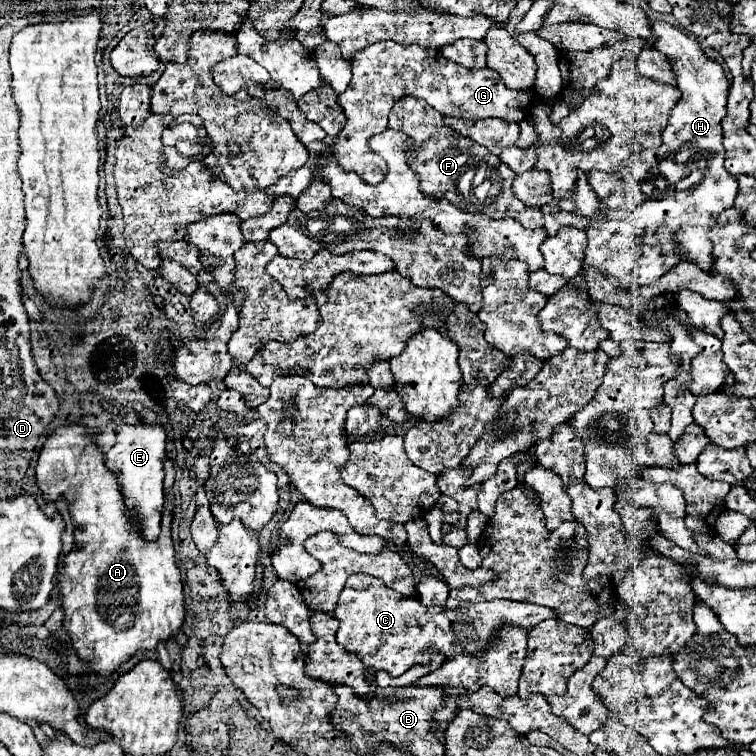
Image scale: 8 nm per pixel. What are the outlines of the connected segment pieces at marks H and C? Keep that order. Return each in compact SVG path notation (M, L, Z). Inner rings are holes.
M655 18L649 22L651 32L655 34L655 48L671 58L671 68L675 72L691 72L677 76L681 100L675 110L671 110L661 146L669 152L695 152L697 172L689 172L679 184L667 184L659 172L659 162L669 154L659 146L655 150L651 148L633 154L625 160L623 170L611 174L595 170L589 174L589 184L605 208L589 222L585 264L579 274L567 282L567 286L579 294L589 294L587 270L599 270L601 274L615 278L619 288L651 284L681 260L691 260L701 270L709 270L711 240L707 238L707 232L719 212L733 206L733 198L737 194L737 178L731 178L723 166L725 152L721 118L725 116L729 88L725 72L717 62L703 54L697 40L689 38L679 28ZM677 246L681 254L675 254Z
M353 574L339 596L335 616L341 622L337 642L347 652L357 654L371 672L385 670L389 676L401 676L411 666L429 662L425 656L425 650L429 648L437 648L447 654L447 658L455 658L457 654L475 654L487 646L497 626L517 624L529 630L541 620L555 618L555 610L513 600L467 602L455 610L445 606L423 606L417 594L409 598L389 586L383 586L375 576Z

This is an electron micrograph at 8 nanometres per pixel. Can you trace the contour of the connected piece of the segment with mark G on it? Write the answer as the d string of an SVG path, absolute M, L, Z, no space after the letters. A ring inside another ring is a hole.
M399 42L371 44L353 56L353 78L349 88L339 96L339 104L345 110L347 124L335 136L327 138L333 146L333 156L343 170L357 172L365 182L377 184L383 178L385 162L371 150L369 138L387 128L387 114L391 106L403 96L423 96L439 114L465 120L501 118L521 122L527 118L537 94L533 90L511 90L503 84L499 74L491 68L467 70L447 58L439 50L425 50L421 46L403 46Z

